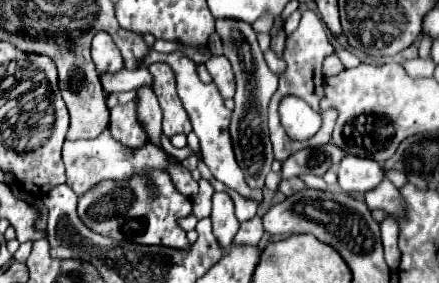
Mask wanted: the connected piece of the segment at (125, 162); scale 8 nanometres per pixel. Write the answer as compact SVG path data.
M105 129L97 139L89 139L89 141L65 141L63 145L63 163L67 169L67 185L73 187L77 191L77 195L89 191L93 185L97 185L103 179L129 179L135 173L143 173L143 171L165 171L165 167L171 163L171 155L161 153L159 147L155 147L152 143L146 143L142 147L133 150L125 145L121 145L119 141L115 141L109 133L109 129Z

